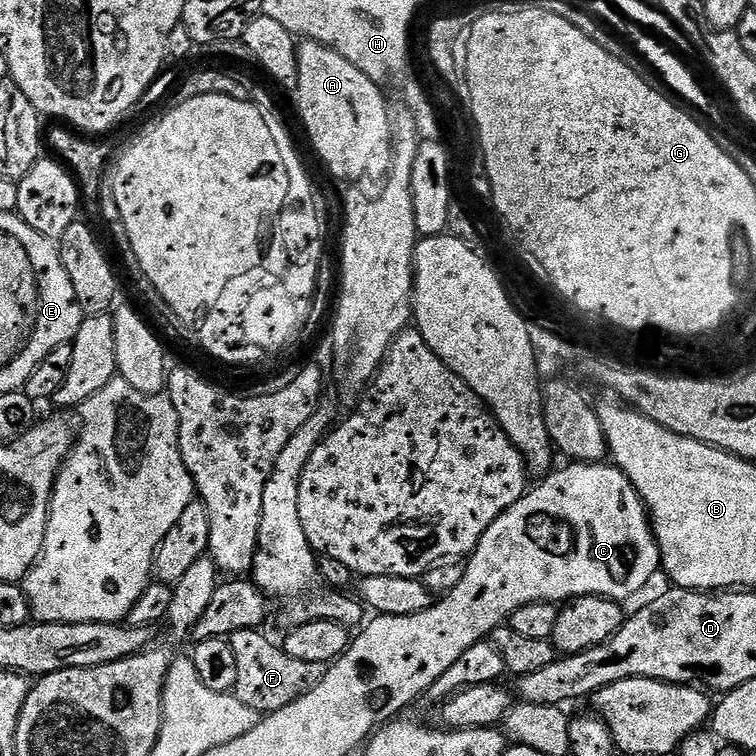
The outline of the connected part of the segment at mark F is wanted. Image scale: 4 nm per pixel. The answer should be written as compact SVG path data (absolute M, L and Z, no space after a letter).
M251 628L238 630L230 638L234 650L235 663L238 665L238 680L234 695L242 706L250 706L258 714L267 714L282 710L282 706L290 706L298 698L302 698L328 673L329 665L322 662L302 662L298 658L290 658L279 643L264 637L263 631Z

